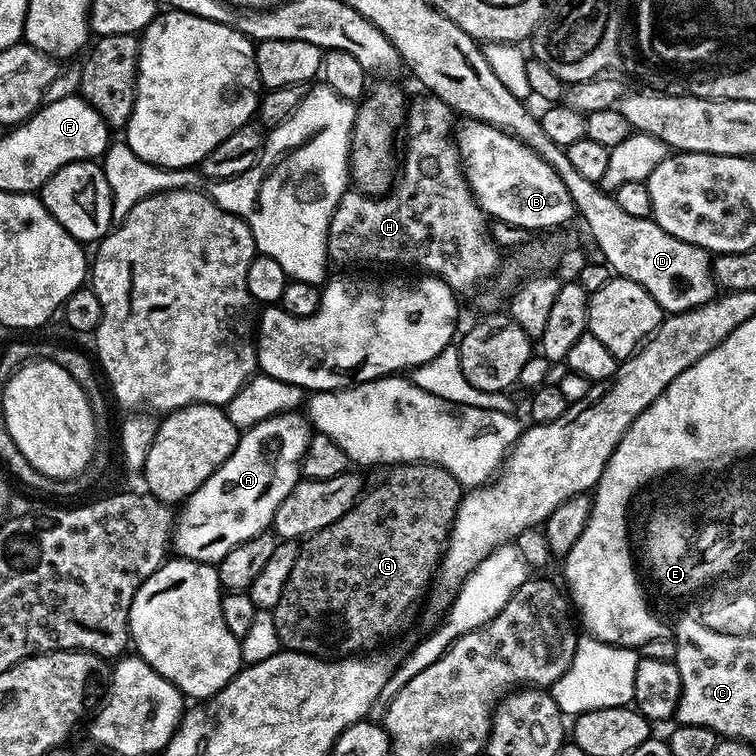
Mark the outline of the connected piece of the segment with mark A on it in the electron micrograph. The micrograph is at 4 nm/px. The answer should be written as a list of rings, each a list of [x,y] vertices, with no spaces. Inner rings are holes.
[[[284,412],[280,416],[271,416],[270,418],[266,418],[266,422],[258,422],[258,426],[247,429],[241,435],[238,446],[232,451],[230,458],[226,458],[226,462],[222,462],[222,466],[218,466],[218,470],[214,470],[214,474],[210,474],[210,478],[206,478],[206,482],[202,482],[202,486],[198,486],[198,490],[194,490],[194,494],[190,494],[188,499],[183,501],[182,507],[179,509],[181,512],[178,512],[178,515],[175,517],[174,527],[170,537],[170,544],[174,549],[175,555],[185,560],[219,565],[220,560],[226,558],[226,554],[230,554],[230,550],[234,550],[234,546],[238,546],[250,538],[261,536],[263,532],[269,531],[272,527],[272,519],[276,516],[278,506],[282,506],[282,498],[286,498],[286,494],[290,494],[290,490],[294,490],[294,486],[300,483],[302,479],[300,464],[304,461],[309,439],[310,425],[303,415],[296,412]]]

